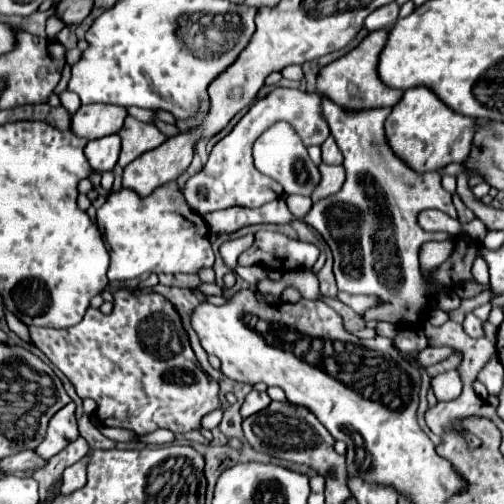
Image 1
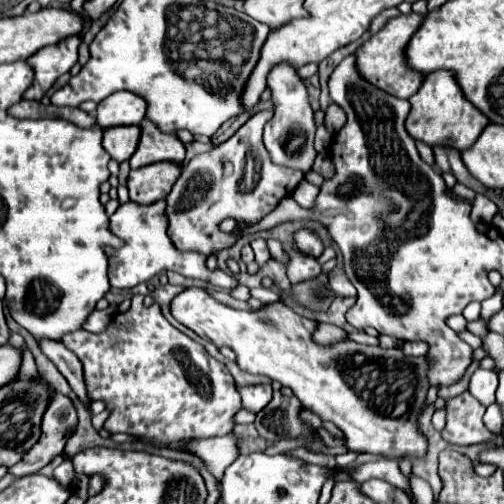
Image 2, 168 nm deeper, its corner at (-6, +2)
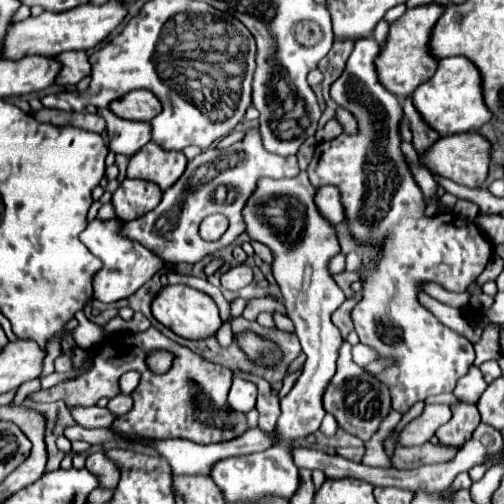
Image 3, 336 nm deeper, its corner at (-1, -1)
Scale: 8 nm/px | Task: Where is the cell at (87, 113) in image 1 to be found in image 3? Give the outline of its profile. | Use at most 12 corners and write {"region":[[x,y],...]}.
{"region":[[131,90],[109,104],[123,120],[149,122],[161,112],[149,90]]}

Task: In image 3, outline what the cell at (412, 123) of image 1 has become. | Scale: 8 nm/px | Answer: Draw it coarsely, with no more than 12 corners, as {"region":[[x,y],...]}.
{"region":[[439,60],[413,106],[439,136],[491,120],[479,70]]}

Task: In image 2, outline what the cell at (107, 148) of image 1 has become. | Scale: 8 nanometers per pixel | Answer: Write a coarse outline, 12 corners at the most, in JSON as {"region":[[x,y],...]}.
{"region":[[140,125],[104,129],[102,145],[122,163],[134,155]]}

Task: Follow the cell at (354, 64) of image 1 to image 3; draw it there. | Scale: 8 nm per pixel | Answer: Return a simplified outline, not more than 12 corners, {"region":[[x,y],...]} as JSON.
{"region":[[409,8],[375,58],[379,82],[409,98],[437,70],[427,52],[445,8]]}

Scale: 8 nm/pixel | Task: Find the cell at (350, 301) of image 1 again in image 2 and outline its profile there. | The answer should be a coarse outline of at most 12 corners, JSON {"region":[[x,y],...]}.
{"region":[[334,267],[328,275],[330,289],[342,297],[356,297],[344,269]]}

